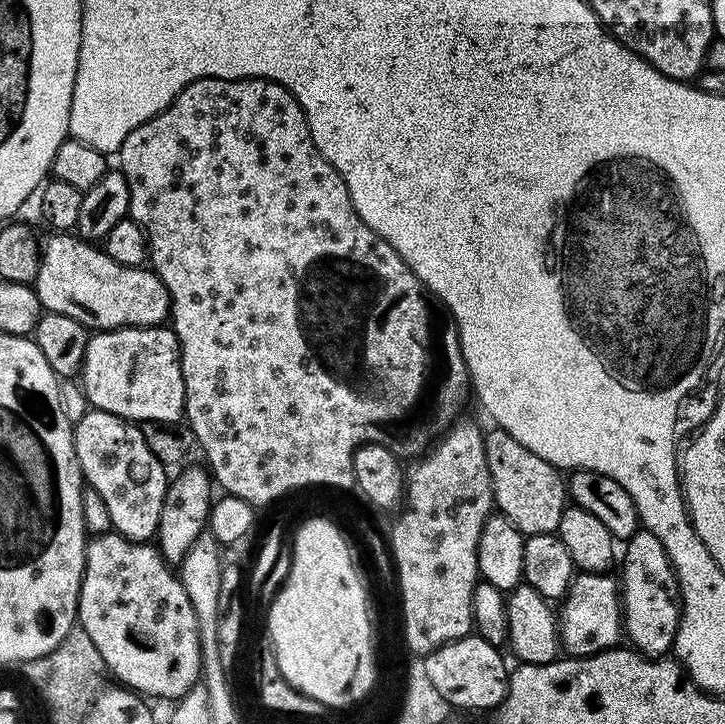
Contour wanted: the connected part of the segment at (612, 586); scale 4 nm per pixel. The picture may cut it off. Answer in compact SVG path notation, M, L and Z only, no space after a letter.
M577 571L572 577L572 585L568 593L558 604L558 623L560 626L560 647L569 657L593 656L605 652L608 648L617 647L622 640L622 588L607 571L586 572Z

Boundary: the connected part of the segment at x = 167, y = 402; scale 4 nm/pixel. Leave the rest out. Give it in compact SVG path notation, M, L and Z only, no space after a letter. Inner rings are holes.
M168 326L146 328L115 328L112 331L93 331L88 337L88 345L84 347L84 359L80 365L78 381L84 387L84 396L89 400L91 407L98 412L109 412L115 416L121 416L129 422L143 422L157 420L163 424L177 423L184 416L184 379L180 369L180 344L176 341L176 333Z

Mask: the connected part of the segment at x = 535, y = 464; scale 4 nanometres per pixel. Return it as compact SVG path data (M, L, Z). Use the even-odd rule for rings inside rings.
M495 426L489 429L484 432L484 449L495 511L505 516L525 537L555 533L566 507L566 480L561 469L538 458L534 450L526 450L526 446L510 438L506 430Z

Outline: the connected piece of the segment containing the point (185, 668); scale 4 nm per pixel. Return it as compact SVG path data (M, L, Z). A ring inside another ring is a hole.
M115 530L93 535L87 541L78 602L78 624L98 648L105 669L109 673L112 671L123 687L131 688L145 698L157 696L160 700L176 702L197 683L202 653L194 606L190 606L190 598L186 598L186 590L179 575L160 555L159 547L151 543L128 540ZM112 592L120 593L112 600Z

